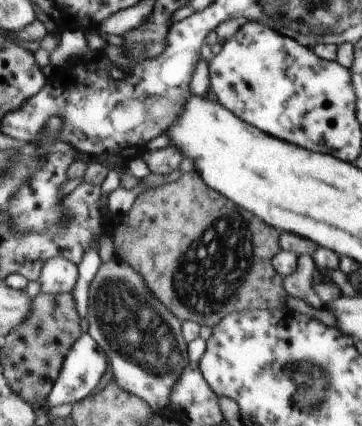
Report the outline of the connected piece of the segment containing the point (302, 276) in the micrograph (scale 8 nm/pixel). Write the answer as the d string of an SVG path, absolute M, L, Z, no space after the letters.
M301 255L297 272L285 276L283 284L286 285L290 296L304 299L314 308L323 308L323 303L313 290L313 285L318 281L318 268L313 255Z

